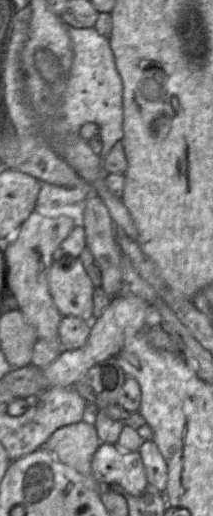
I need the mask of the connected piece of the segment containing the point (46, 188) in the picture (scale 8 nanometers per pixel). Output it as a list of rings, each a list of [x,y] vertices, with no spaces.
[[[84,181],[74,188],[64,188],[49,183],[41,183],[35,211],[45,217],[71,217],[75,223],[82,221],[86,198],[94,193]]]

